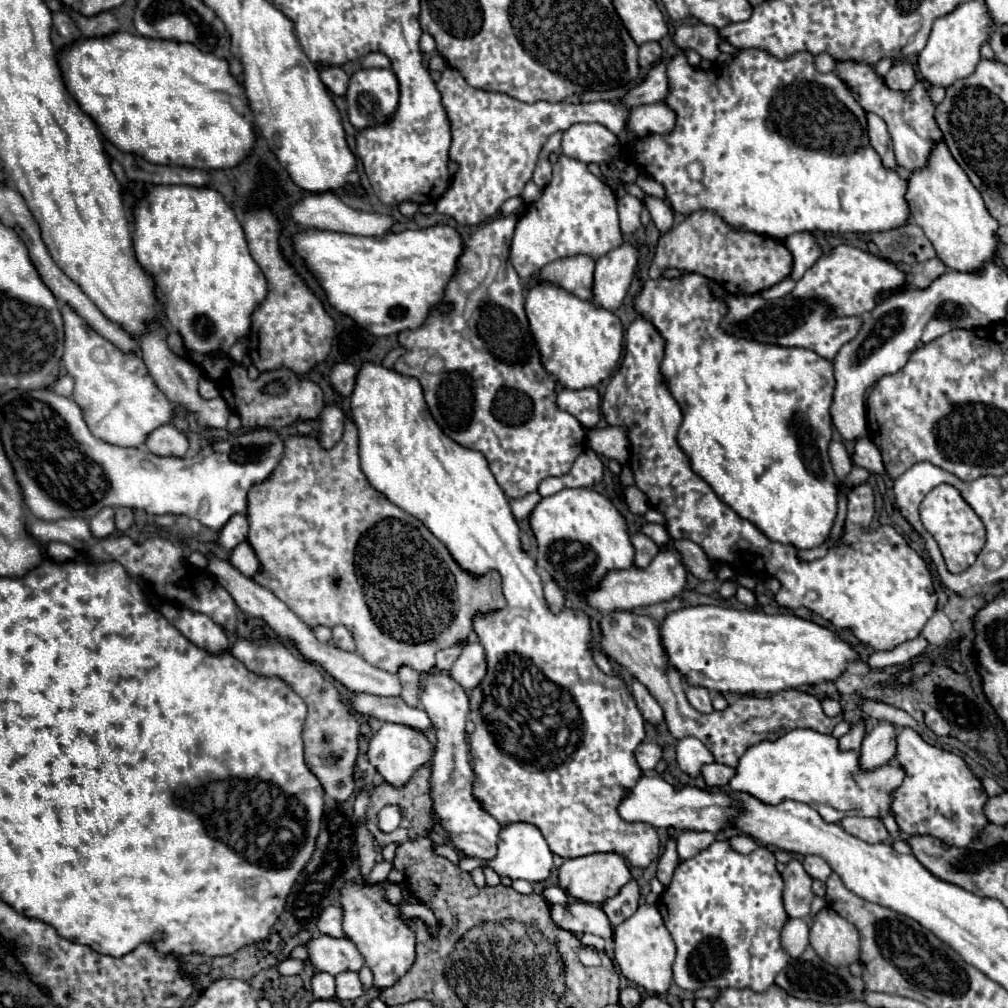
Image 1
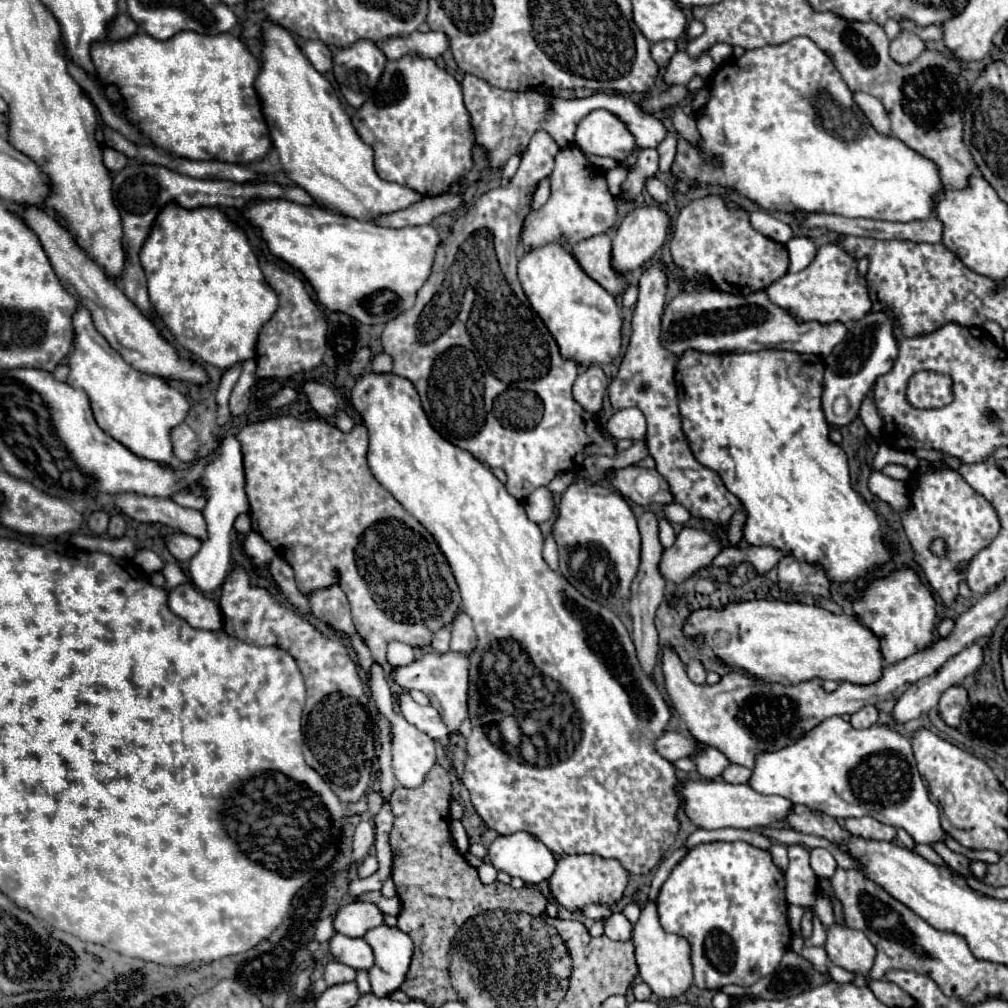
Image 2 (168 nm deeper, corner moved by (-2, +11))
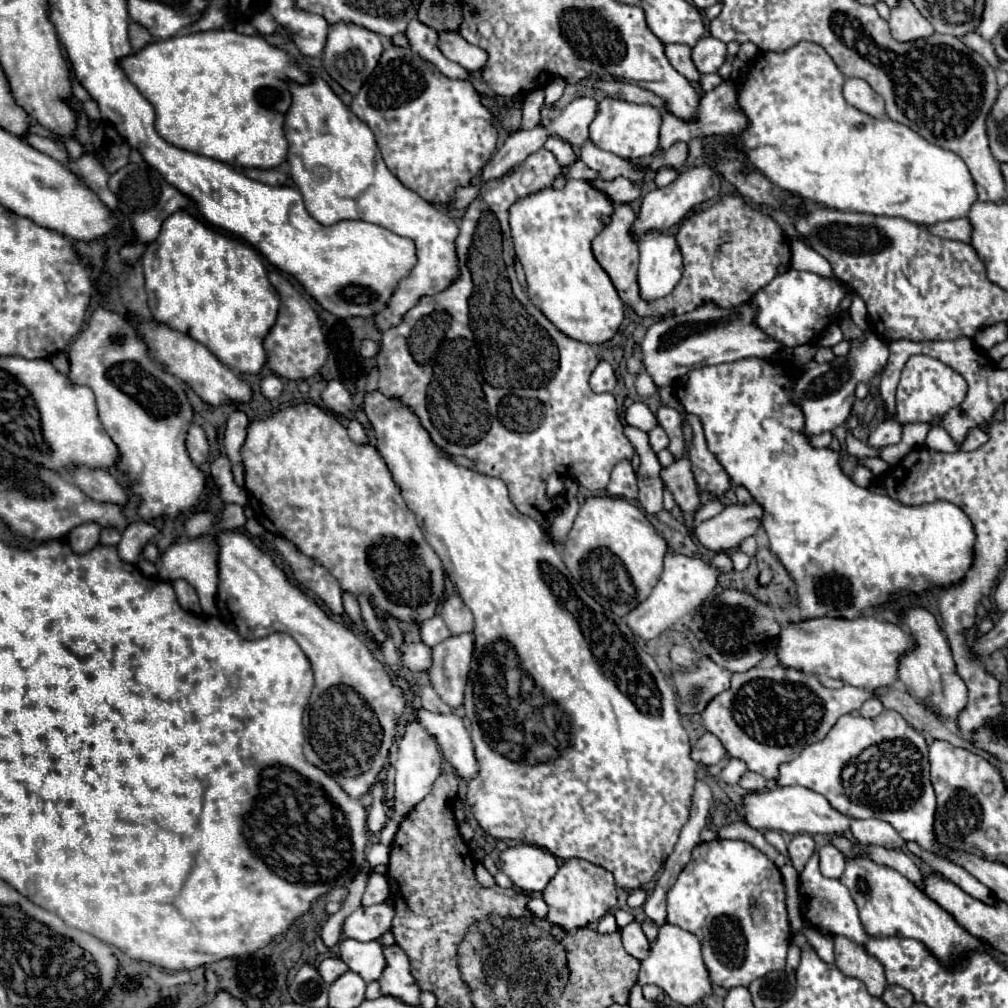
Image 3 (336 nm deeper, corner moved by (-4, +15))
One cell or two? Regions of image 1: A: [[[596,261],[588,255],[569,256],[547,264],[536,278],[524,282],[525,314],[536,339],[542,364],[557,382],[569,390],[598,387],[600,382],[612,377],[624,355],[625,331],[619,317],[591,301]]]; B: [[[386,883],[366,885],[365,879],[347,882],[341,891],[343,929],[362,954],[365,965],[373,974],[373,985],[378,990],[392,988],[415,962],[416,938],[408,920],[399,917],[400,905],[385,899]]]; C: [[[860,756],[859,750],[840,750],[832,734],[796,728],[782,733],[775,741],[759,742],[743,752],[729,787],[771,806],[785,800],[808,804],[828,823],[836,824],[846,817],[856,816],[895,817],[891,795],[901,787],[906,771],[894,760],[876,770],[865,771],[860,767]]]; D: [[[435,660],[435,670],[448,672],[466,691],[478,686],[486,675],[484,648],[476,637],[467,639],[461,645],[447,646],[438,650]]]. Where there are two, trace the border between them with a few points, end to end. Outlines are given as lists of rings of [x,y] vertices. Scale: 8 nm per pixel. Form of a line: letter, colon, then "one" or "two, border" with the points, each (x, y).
A: two, border (525, 289), (538, 279), (544, 279), (556, 283), (581, 299), (590, 301)
B: one
C: one
D: two, border (461, 645), (460, 652), (448, 672)

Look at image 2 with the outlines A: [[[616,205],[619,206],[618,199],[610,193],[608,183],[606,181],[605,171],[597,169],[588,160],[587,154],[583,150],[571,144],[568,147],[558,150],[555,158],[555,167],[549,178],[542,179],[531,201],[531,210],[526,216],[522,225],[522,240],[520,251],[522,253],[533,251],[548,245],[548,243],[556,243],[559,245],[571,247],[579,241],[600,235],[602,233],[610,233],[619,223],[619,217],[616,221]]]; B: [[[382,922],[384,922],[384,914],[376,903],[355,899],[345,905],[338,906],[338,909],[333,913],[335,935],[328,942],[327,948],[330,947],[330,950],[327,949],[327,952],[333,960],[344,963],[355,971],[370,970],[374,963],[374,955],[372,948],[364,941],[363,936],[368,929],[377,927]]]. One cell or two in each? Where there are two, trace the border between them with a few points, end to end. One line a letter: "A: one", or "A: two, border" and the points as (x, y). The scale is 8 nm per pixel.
A: two, border (549, 178), (549, 196), (543, 204), (531, 210)
B: two, border (335, 932), (337, 931), (348, 936), (360, 936), (362, 938)

